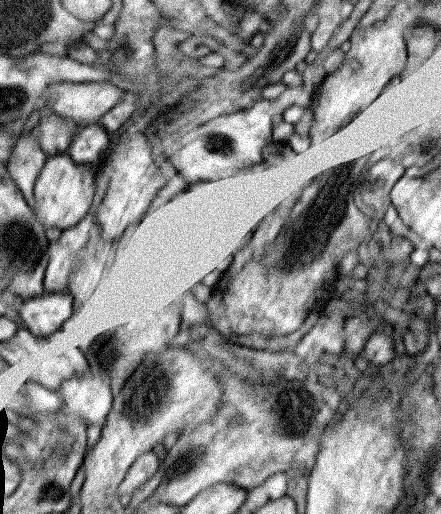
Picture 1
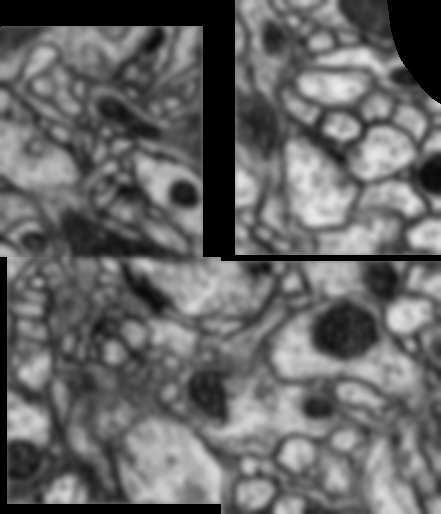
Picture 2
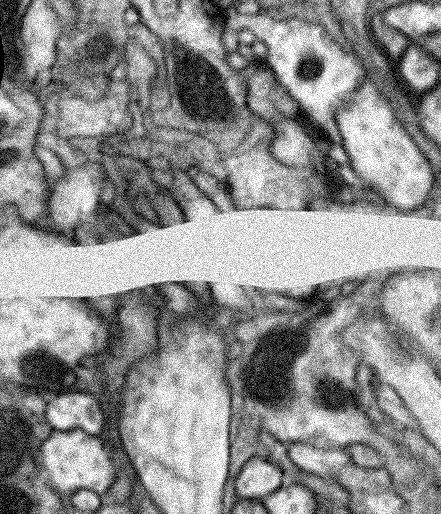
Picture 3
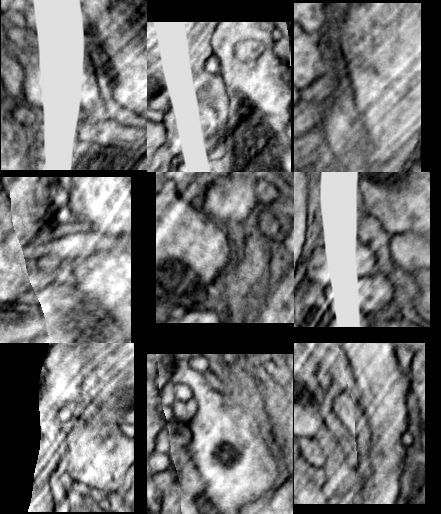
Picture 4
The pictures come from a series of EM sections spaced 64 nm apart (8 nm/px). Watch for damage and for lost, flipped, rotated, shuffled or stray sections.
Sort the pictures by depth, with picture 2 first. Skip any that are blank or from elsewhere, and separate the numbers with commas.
2, 1, 4, 3

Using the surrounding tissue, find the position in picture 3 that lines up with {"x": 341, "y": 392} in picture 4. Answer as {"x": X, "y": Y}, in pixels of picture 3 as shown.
{"x": 384, "y": 389}

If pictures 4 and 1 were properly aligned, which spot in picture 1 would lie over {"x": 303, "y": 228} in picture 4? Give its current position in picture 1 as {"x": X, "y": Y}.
{"x": 310, "y": 484}

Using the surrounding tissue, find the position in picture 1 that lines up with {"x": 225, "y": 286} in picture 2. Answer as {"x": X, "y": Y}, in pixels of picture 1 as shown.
{"x": 247, "y": 299}

